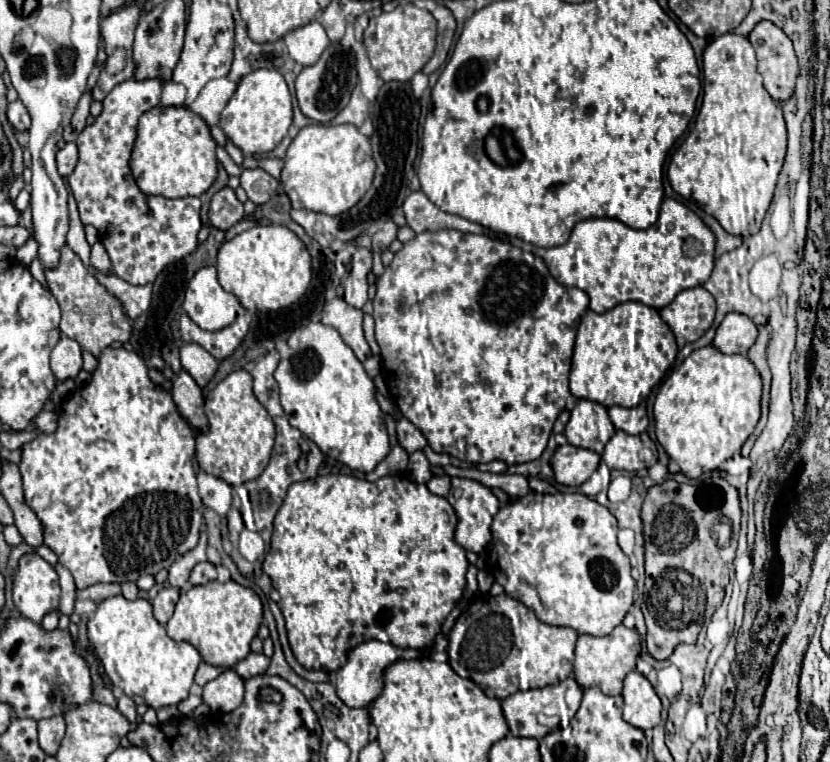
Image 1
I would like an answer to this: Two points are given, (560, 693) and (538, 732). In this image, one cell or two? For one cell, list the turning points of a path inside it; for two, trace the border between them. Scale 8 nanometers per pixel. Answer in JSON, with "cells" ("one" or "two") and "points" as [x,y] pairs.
{"cells":"one","points":[[530,705],[524,715]]}

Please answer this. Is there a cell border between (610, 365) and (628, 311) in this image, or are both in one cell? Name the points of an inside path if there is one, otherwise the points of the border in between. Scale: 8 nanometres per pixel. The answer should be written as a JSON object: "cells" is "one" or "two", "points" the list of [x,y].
{"cells":"one","points":[[632,339]]}

